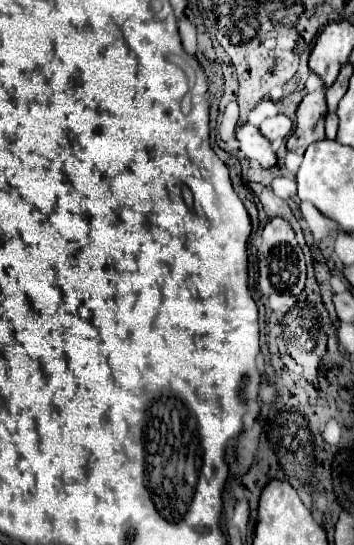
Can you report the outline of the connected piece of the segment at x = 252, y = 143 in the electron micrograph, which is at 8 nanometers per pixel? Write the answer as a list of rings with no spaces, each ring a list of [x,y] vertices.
[[[244,123],[236,129],[236,139],[240,143],[240,151],[246,159],[258,161],[264,169],[276,163],[276,153],[270,149],[270,143],[258,133],[258,129],[250,123]]]

